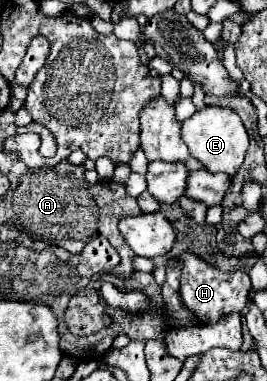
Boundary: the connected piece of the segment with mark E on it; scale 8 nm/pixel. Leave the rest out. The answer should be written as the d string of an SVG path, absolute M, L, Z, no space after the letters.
M207 105L207 107L199 109L193 117L185 119L181 123L181 139L187 143L189 153L195 159L199 159L207 171L225 173L229 177L237 175L237 171L243 163L247 145L249 145L247 131L239 119L239 115L233 109L217 107L217 105Z

